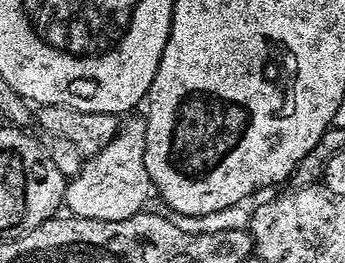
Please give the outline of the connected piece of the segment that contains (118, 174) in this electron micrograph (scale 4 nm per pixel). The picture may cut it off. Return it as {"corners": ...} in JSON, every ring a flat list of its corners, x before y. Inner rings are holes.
{"corners":[[132,114,128,125,117,131,116,137,98,154,87,157,78,175,71,177,64,186,63,207,73,216,87,220,118,222,145,211,153,195,152,179,146,170,146,126,145,117]]}

